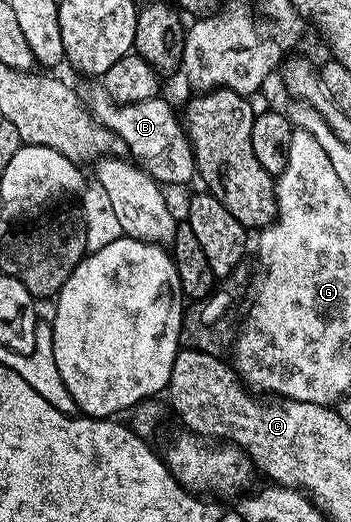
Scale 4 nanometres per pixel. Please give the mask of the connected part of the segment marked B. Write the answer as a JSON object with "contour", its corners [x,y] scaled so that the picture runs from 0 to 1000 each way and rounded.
{"contour":[[[251,151],[239,155],[239,163],[228,163],[222,172],[222,186],[254,205],[256,216],[291,239],[308,243],[325,257],[330,257],[348,270],[350,280],[379,295],[370,295],[427,337],[464,356],[513,354],[536,349],[544,341],[553,343],[558,335],[558,308],[553,301],[553,287],[541,278],[538,264],[530,259],[527,241],[507,224],[487,201],[467,192],[467,186],[444,184],[430,192],[402,192],[399,197],[339,201],[330,197],[305,169],[291,163],[282,153]]]}

